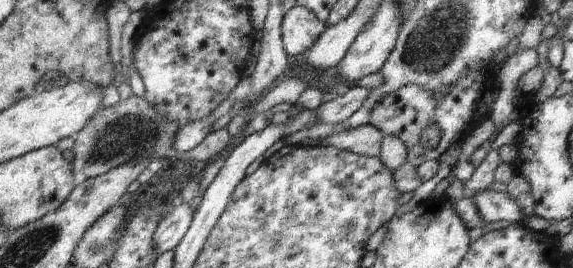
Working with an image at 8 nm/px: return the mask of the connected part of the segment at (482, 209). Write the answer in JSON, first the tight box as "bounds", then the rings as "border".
{"bounds":[469,189,524,224],"border":[[[488,189],[475,192],[469,200],[476,207],[484,223],[508,221],[508,223],[522,224],[524,219],[519,205],[506,192]]]}

